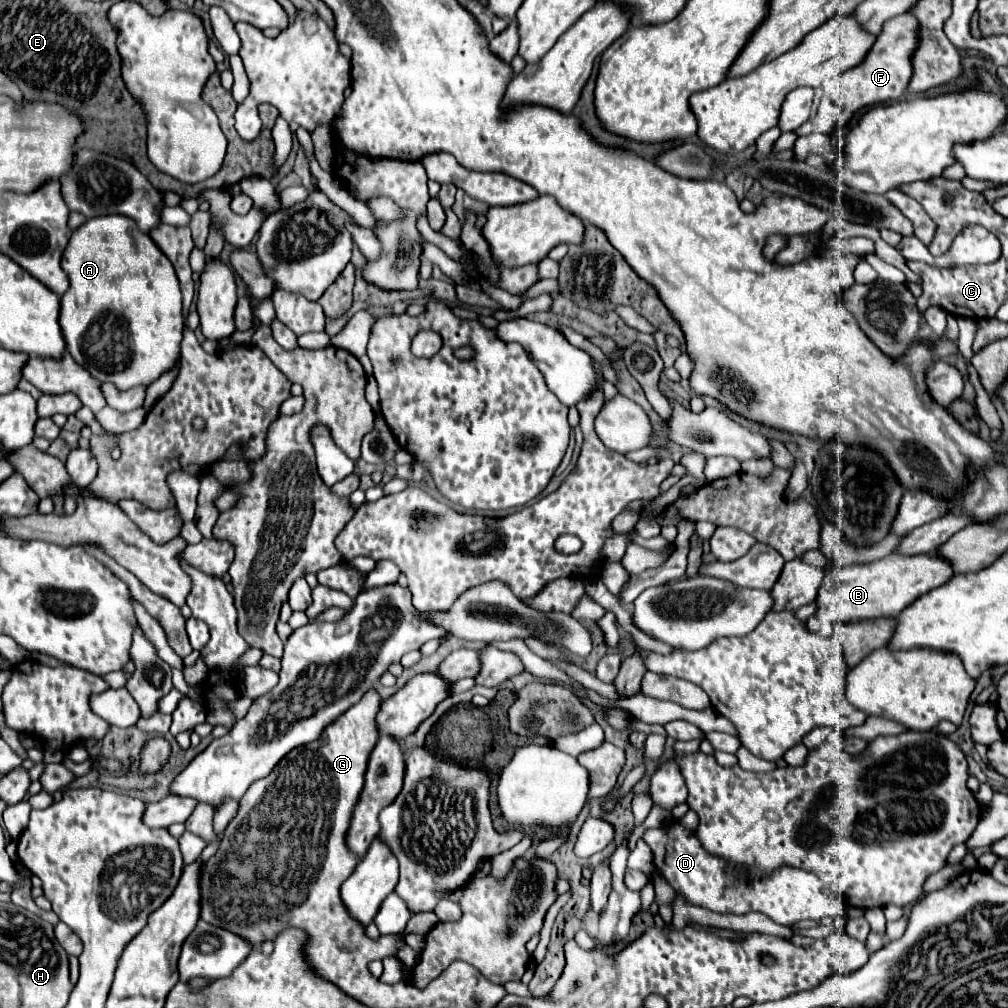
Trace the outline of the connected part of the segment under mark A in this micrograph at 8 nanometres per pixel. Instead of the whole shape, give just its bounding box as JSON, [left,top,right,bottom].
[60,216,182,390]

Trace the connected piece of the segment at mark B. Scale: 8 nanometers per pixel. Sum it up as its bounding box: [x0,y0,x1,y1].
[816,552,954,628]

